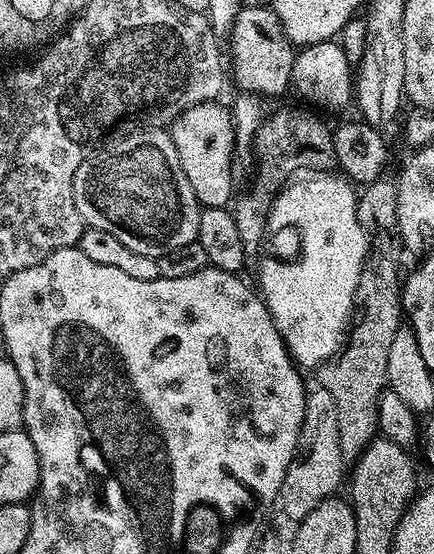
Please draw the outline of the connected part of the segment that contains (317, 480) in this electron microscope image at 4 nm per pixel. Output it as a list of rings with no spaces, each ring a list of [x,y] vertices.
[[[319,387],[313,389],[313,393],[311,390],[306,396],[296,454],[286,471],[286,479],[282,479],[278,498],[279,508],[284,508],[285,515],[292,523],[298,523],[306,515],[310,515],[310,511],[314,511],[318,503],[333,496],[339,490],[336,488],[346,481],[346,462],[338,435],[338,407],[334,407],[330,391]]]

